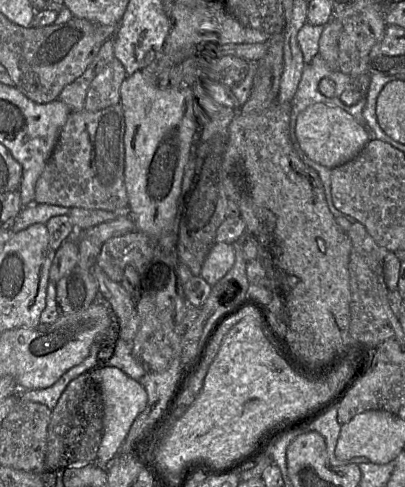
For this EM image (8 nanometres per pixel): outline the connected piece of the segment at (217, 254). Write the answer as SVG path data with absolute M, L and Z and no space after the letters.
M215 243L204 261L200 276L213 287L232 269L235 260L233 244Z

